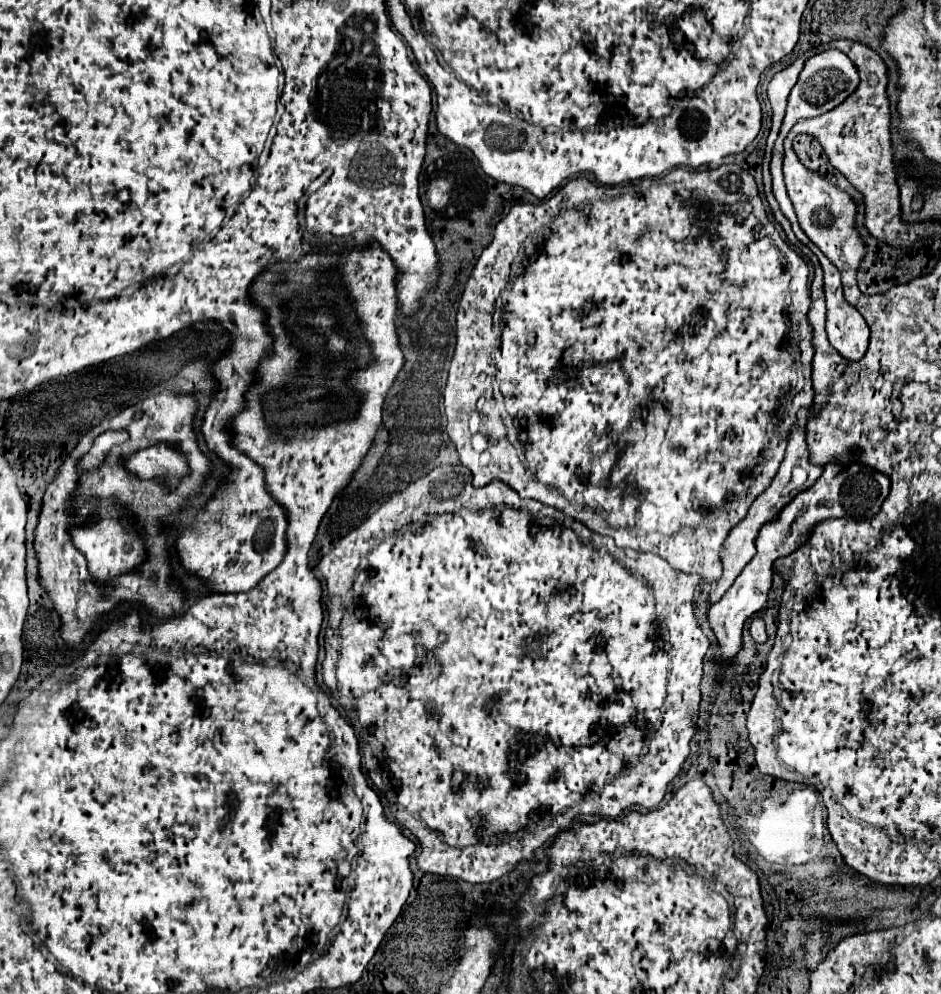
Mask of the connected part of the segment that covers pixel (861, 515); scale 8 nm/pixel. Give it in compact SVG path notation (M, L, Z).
M830 462L830 464L826 464L822 478L818 478L814 486L800 492L778 514L776 520L770 520L762 526L762 530L756 538L756 550L758 550L756 556L742 570L742 574L732 584L732 588L722 596L722 600L712 604L708 610L710 626L718 638L718 644L722 646L722 652L720 652L722 662L734 658L734 654L742 646L744 622L766 604L768 590L772 586L772 576L774 576L774 562L782 556L792 554L802 544L806 544L818 522L824 522L830 518L848 518L848 520L856 520L856 522L874 518L880 512L884 500L888 498L888 490L890 490L890 476L886 476L870 466L856 464L856 462L852 462L852 464Z

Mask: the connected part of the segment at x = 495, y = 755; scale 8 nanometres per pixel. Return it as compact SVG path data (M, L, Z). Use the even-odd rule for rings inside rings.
M462 464L438 466L424 478L412 482L406 490L394 494L362 526L354 528L336 542L334 548L322 556L318 570L324 576L328 590L328 626L324 636L326 660L322 664L324 684L330 688L332 698L344 712L344 718L356 730L362 766L368 766L372 784L388 800L396 822L418 839L420 850L416 852L416 862L424 872L454 876L472 884L498 880L510 872L516 862L532 860L534 850L544 846L546 840L554 838L560 830L566 830L572 818L582 814L604 814L604 818L616 818L632 804L640 804L644 808L658 806L666 794L668 782L680 772L682 762L690 752L690 740L696 732L698 706L702 700L702 666L710 648L710 642L694 616L694 590L700 584L698 574L680 574L656 554L640 554L630 548L618 548L610 536L592 532L582 522L572 520L560 510L544 506L536 500L522 500L516 490L504 482L490 482L482 488L474 488L472 474ZM638 760L639 776L616 776L618 772L634 766Z

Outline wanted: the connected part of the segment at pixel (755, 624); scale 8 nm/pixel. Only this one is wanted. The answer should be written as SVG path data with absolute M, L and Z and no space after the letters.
M754 618L752 624L750 624L750 634L752 638L758 642L758 644L764 644L768 640L768 634L766 634L766 624L762 618Z

